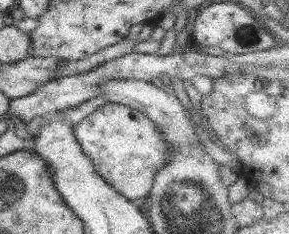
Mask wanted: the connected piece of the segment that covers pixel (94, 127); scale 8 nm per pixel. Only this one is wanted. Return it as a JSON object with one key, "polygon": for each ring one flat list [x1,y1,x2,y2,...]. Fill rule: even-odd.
{"polygon":[[106,102,73,130,83,153,94,163,95,172,130,200,149,197,157,172,172,157,172,145,158,132,156,123,132,107]]}

